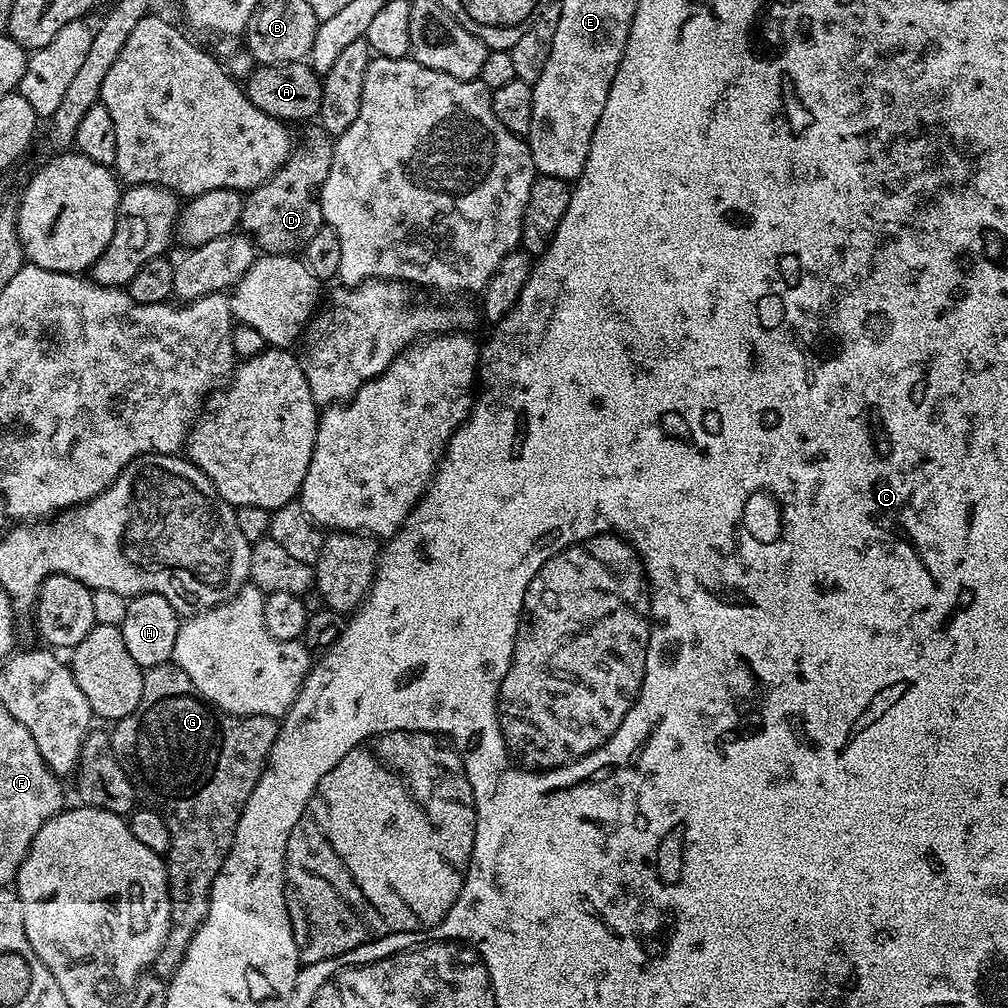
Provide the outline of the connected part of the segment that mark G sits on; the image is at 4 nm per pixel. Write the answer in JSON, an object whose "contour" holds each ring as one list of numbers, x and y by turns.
{"contour":[[169,662,145,671,138,706,126,718,115,721,113,728,116,729,110,732,112,749,122,770,136,787,139,799,156,811,166,822,166,830,170,830,166,867,172,925,166,934,164,951,156,955,150,969,157,978,167,982,178,966,182,966,184,951,210,910,212,883,218,870,222,870,222,862,226,862,230,854,234,830,238,830,238,818,258,778,264,773,280,724,274,716,235,716,216,708,175,662]]}

